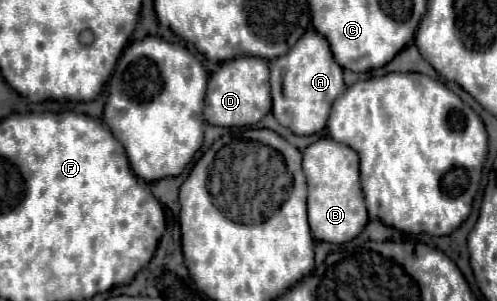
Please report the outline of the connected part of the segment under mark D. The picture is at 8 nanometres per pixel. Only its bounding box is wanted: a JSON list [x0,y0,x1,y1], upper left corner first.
[203,57,271,127]

